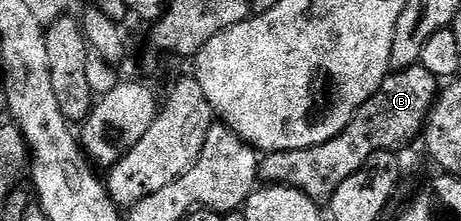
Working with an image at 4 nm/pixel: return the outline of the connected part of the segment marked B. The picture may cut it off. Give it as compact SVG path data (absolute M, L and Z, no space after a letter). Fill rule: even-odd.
M420 66L415 68L403 68L390 71L384 82L379 86L379 90L363 105L351 118L351 122L335 138L323 142L319 146L311 146L303 150L283 150L282 152L266 152L259 160L259 176L266 185L288 184L289 187L307 194L312 200L327 202L371 158L371 154L376 152L392 152L402 150L413 139L422 135L425 122L429 118L429 112L439 95L438 77L431 75L426 68Z

